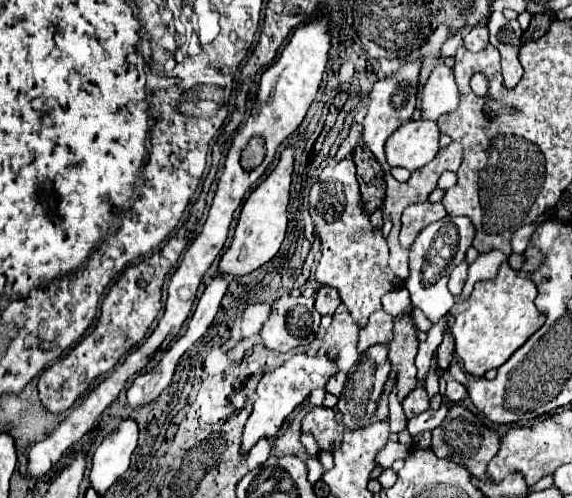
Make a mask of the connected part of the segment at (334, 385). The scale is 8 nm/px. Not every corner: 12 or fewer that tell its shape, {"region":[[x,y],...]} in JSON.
{"region":[[341,370],[327,382],[327,392],[339,396],[347,374]]}

